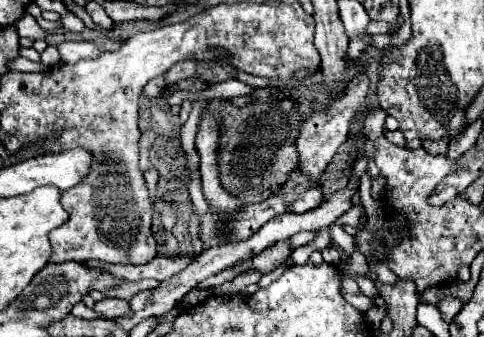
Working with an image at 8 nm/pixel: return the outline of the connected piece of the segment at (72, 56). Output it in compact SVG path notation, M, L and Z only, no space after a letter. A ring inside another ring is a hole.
M64 41L56 45L64 63L74 65L82 59L96 59L100 57L100 49L94 47L92 41Z

